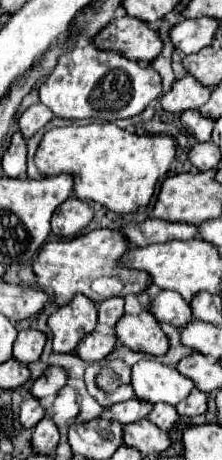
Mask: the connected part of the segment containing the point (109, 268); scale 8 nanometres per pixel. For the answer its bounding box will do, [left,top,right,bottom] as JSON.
[33,228,149,306]

